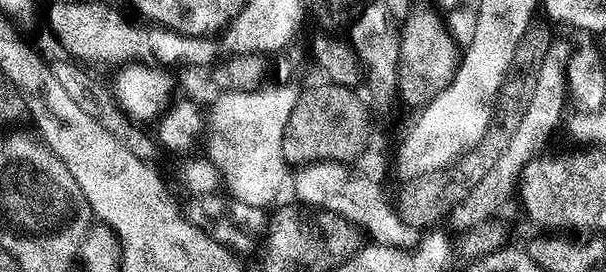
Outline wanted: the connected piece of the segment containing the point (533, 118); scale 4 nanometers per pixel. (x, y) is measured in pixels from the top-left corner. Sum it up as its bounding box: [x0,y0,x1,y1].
[447,45,570,233]

